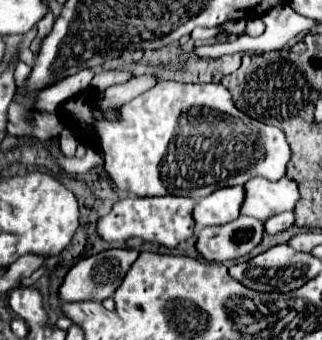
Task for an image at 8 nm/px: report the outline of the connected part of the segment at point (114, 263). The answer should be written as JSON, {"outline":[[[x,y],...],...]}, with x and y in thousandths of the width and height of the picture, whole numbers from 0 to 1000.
{"outline":[[[354,729],[354,735],[323,735],[311,747],[255,759],[248,771],[236,771],[211,806],[199,812],[193,841],[180,847],[180,876],[193,888],[242,888],[242,882],[292,882],[292,888],[323,888],[329,876],[342,876],[360,847],[379,835],[391,800],[404,794],[404,782],[416,776],[416,765],[429,759],[422,735],[385,735],[385,729]]]}

